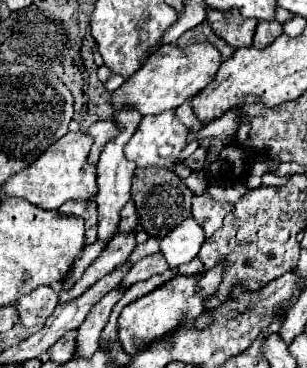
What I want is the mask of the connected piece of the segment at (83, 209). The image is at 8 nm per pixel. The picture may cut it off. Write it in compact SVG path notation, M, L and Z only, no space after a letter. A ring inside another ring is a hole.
M67 201L59 207L61 215L75 215L85 221L87 243L91 245L97 239L97 203L95 201Z

